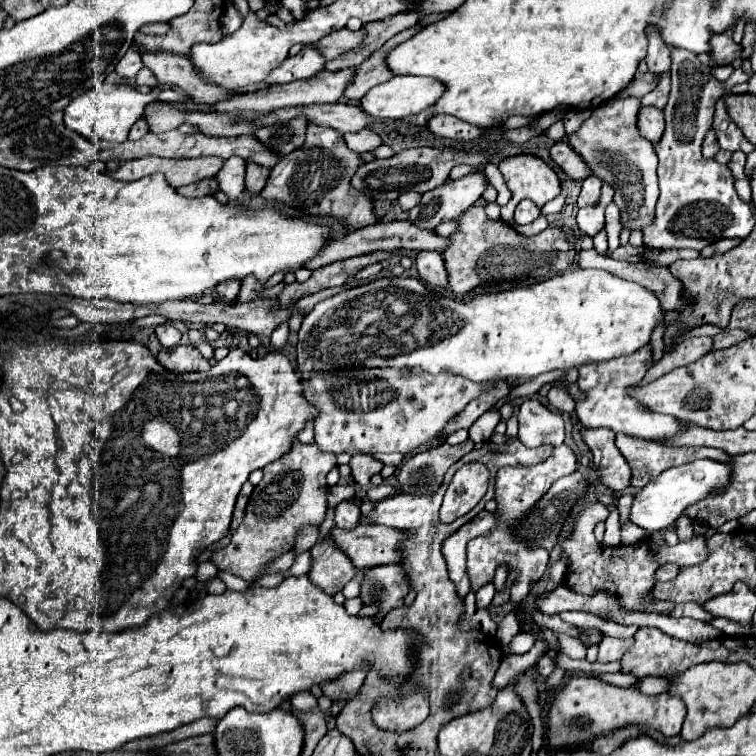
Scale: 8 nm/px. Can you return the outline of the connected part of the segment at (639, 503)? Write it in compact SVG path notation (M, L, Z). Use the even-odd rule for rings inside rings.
M698 459L686 465L670 467L636 495L634 505L630 509L630 521L646 529L648 533L670 527L684 513L686 507L694 505L700 499L706 499L706 495L716 495L726 491L726 487L730 485L730 479L732 479L732 467L726 461Z

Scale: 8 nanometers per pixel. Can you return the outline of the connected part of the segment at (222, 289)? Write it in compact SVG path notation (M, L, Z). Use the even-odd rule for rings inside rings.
M228 281L228 283L222 283L222 285L218 285L218 287L216 287L216 293L218 293L218 297L220 297L222 301L226 301L226 299L224 299L224 295L228 295L228 297L234 297L234 299L236 299L238 291L240 291L240 283L238 283L238 281Z

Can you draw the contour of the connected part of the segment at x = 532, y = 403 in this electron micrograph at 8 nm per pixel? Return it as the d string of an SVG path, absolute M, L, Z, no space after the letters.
M526 399L520 405L518 423L518 439L526 447L540 447L544 443L558 447L564 443L562 415L542 405L538 399Z

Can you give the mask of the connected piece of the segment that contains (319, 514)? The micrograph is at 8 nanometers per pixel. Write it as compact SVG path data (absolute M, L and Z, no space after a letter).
M294 441L286 457L276 459L274 463L264 467L264 477L252 491L242 525L234 531L230 545L212 555L214 565L246 581L260 579L262 567L272 557L286 553L294 547L302 527L322 525L326 515L326 495L328 495L326 475L334 467L336 467L336 455L322 453L316 445L304 445L300 441Z

